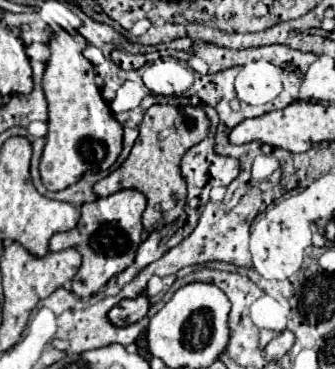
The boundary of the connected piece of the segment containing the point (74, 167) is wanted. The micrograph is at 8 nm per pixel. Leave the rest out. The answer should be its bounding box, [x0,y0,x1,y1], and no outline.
[40,29,122,191]

